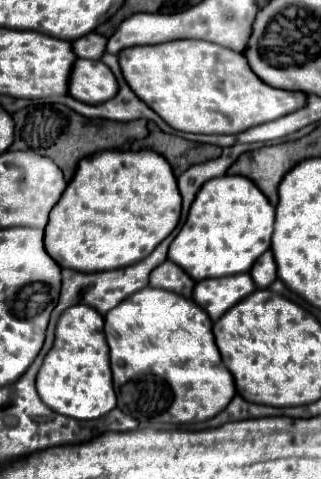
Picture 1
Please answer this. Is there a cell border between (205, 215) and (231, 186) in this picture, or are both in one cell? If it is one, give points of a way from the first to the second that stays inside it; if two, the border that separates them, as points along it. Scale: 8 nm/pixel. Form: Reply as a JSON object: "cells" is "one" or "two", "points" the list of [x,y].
{"cells":"one","points":[[219,203]]}

